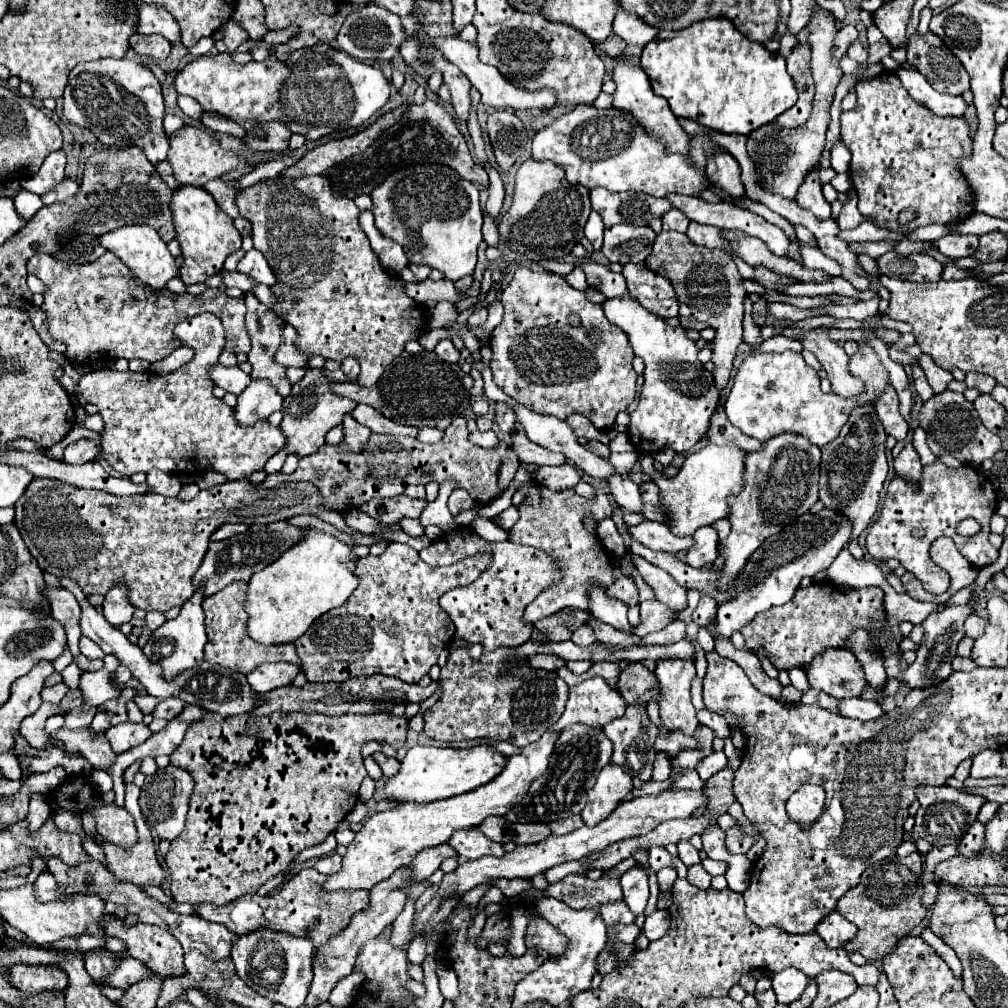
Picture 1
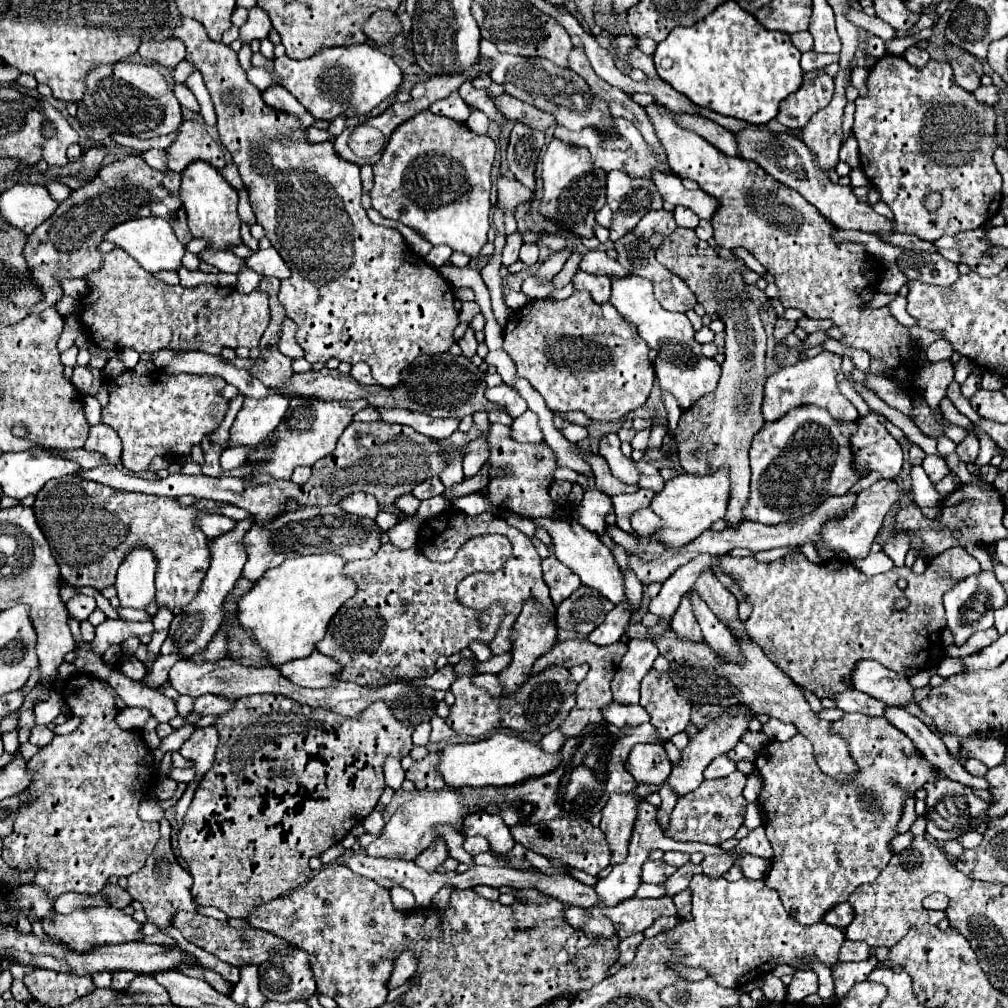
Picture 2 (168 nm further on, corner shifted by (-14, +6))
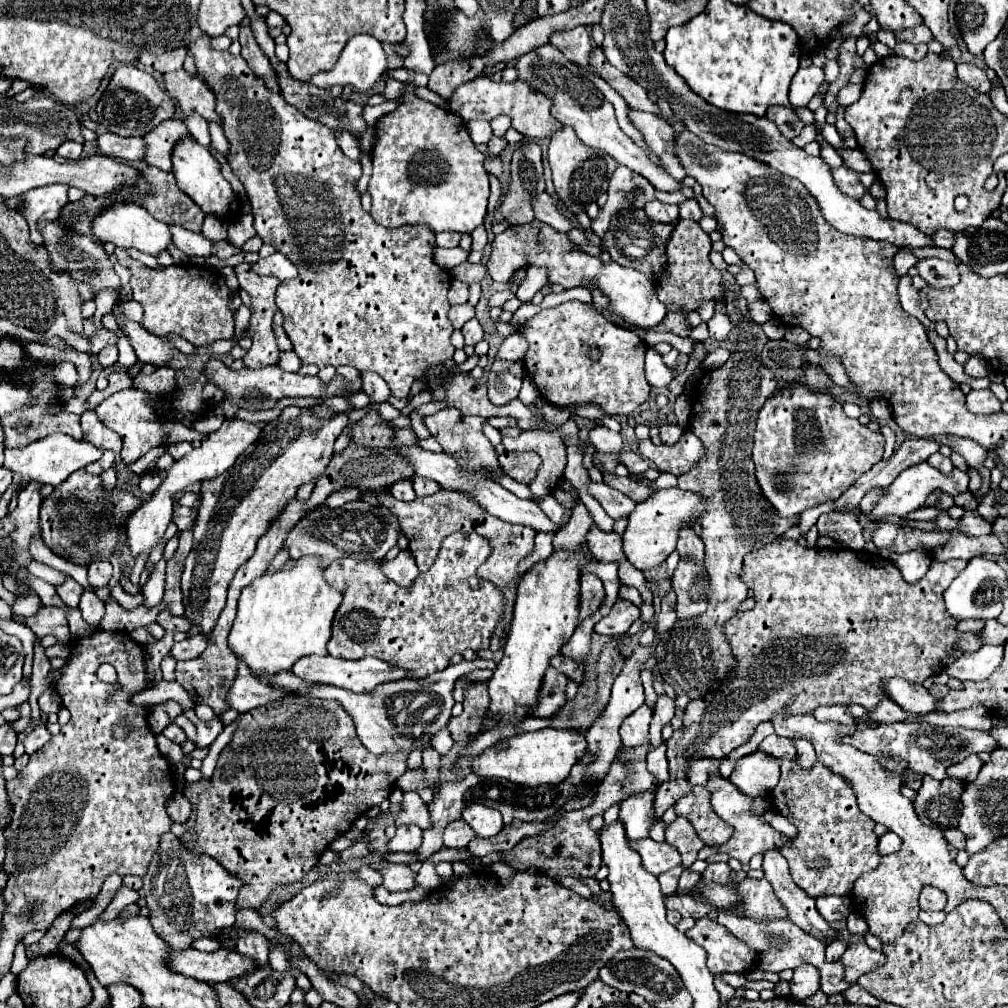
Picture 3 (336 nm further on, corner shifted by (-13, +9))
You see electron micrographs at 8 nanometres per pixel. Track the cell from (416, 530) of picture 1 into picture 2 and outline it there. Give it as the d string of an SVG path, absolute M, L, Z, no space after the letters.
M403 495L401 499L397 499L397 509L401 509L405 515L409 515L409 517L413 517L415 513L417 513L417 509L419 509L419 499L415 499L413 495Z

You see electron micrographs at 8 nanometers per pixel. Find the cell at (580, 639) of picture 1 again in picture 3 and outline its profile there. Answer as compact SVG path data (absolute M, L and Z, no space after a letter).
M618 598L616 604L612 606L610 614L604 616L604 618L596 624L594 632L606 634L606 636L620 636L620 634L624 634L638 618L640 618L640 608L636 608L636 606L634 606L632 602L628 602L628 600Z

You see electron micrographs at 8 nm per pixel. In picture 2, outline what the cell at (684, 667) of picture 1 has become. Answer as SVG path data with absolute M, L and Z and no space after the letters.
M685 595L681 599L681 605L679 609L675 611L673 619L671 619L671 629L679 635L679 637L687 637L695 643L703 643L703 635L699 631L699 625L693 617L693 611L691 611L691 601L689 601L689 595Z

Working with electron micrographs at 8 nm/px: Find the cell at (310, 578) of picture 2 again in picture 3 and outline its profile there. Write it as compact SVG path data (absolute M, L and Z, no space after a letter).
M304 556L292 570L264 574L242 590L228 646L248 664L256 678L290 670L296 660L310 654L328 654L326 644L330 640L332 618L342 602L342 594L328 586L318 564L320 560L314 560L314 556Z

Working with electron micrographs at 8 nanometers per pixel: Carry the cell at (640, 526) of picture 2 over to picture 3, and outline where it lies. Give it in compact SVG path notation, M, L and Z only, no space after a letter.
M588 482L588 494L594 496L600 506L606 510L606 514L610 518L622 518L622 516L630 516L630 512L636 508L636 502L630 500L628 496L624 496L622 492L610 488L606 482Z

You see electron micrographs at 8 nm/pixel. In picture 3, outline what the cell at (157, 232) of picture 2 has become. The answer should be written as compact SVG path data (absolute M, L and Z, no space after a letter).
M114 202L112 206L104 208L94 220L92 220L92 234L104 244L104 242L114 242L120 248L136 248L140 252L152 254L156 256L158 252L166 250L168 244L172 242L172 234L168 230L168 226L160 220L156 220L146 208L142 208L140 204L120 204Z

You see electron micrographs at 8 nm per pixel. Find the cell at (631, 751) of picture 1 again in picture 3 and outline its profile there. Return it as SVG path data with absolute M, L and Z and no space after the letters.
M664 744L648 752L646 764L648 764L648 772L650 772L658 782L666 782L666 780L670 778L670 776L668 776L668 760L666 760L666 746L664 746Z

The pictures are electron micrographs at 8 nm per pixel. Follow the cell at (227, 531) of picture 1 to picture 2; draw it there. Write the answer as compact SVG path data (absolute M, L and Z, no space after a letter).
M199 515L199 527L207 535L207 539L217 539L219 535L225 535L235 527L235 519L229 519L225 515Z

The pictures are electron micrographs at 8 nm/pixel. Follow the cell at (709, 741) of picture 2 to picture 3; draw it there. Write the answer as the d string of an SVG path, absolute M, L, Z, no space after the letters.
M774 540L770 544L766 544L764 548L750 552L744 556L744 564L742 564L742 572L740 572L740 580L748 586L748 590L752 590L754 594L754 608L748 612L740 612L738 616L732 616L726 626L726 640L730 642L732 654L736 658L734 668L730 670L730 676L726 676L726 680L720 682L720 688L714 692L708 692L702 698L690 700L686 710L684 710L684 720L682 720L682 728L674 730L672 738L666 740L668 746L668 762L670 762L670 782L660 784L656 788L656 798L654 798L654 820L660 820L662 814L676 804L678 798L682 798L684 794L688 794L692 790L692 784L686 780L684 768L694 762L700 756L714 756L716 760L726 758L734 748L746 744L750 740L750 736L754 734L756 726L760 722L770 722L776 714L780 716L794 716L794 714L812 714L818 706L826 706L826 704L860 704L864 706L868 712L872 712L882 698L886 698L886 692L882 688L882 684L894 676L904 678L908 682L914 684L922 684L926 678L940 674L946 666L950 666L954 660L958 660L958 656L966 654L966 652L976 652L982 646L982 640L978 640L978 636L982 636L982 632L958 632L958 620L954 620L954 616L950 616L950 612L946 612L944 606L944 598L942 594L946 592L946 588L950 586L950 582L966 568L964 560L948 560L948 562L932 562L930 570L914 584L908 584L900 570L886 558L882 558L880 554L870 554L866 550L846 550L846 548L808 548L798 544L798 540Z

